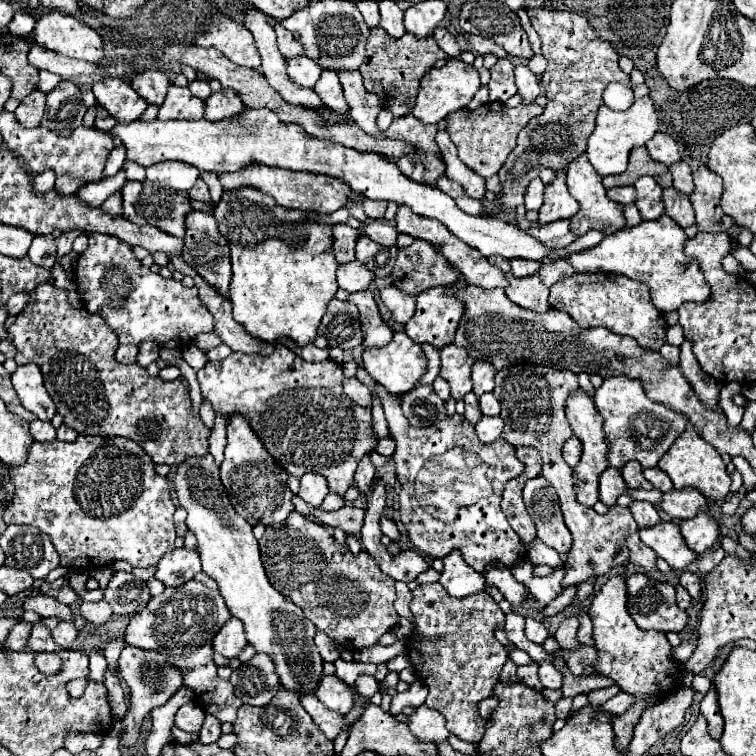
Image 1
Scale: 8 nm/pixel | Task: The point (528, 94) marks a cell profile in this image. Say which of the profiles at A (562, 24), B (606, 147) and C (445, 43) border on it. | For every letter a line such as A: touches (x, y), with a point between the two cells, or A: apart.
A: touches (540, 86)
B: apart
C: apart

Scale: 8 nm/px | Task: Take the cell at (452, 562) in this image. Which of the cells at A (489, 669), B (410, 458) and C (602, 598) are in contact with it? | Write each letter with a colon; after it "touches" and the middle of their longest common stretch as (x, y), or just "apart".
A: touches (457, 597)
B: touches (464, 561)
C: apart

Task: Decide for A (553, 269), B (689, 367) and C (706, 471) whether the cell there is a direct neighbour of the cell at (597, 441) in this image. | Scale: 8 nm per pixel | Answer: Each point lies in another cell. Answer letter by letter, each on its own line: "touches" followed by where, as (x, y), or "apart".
A: apart
B: apart
C: apart

